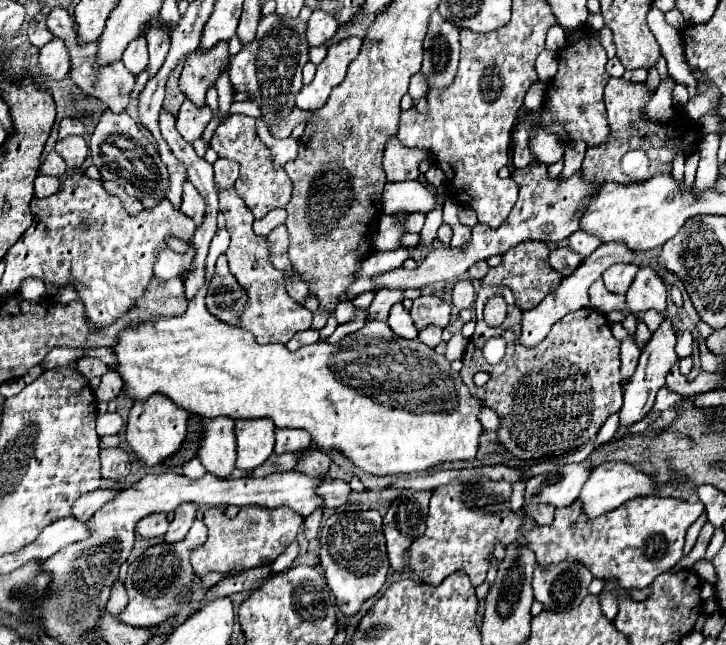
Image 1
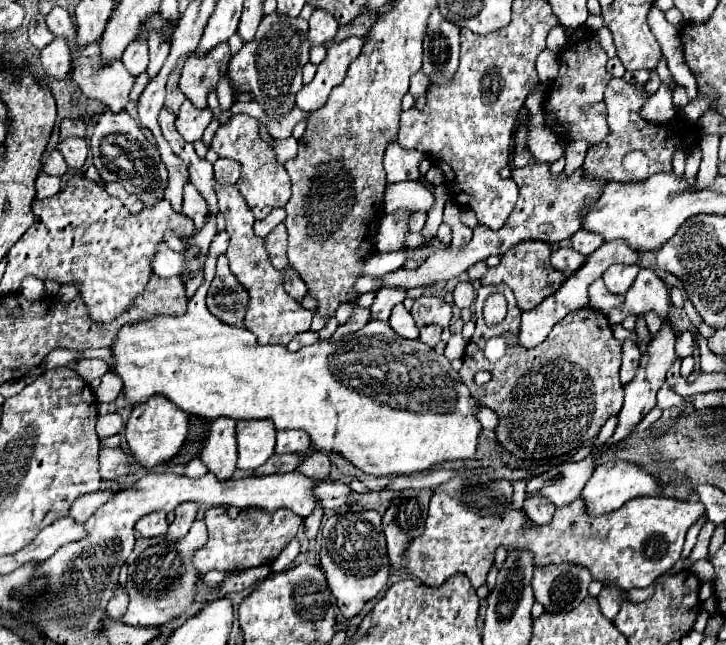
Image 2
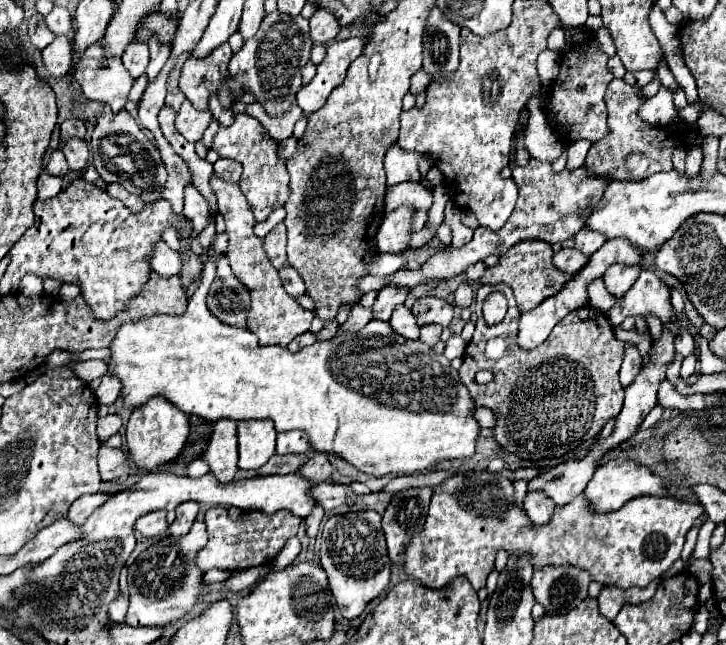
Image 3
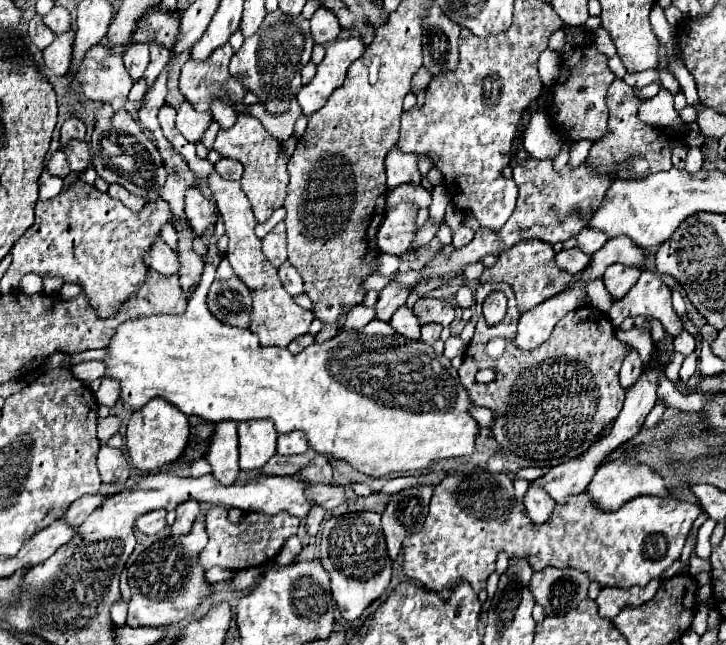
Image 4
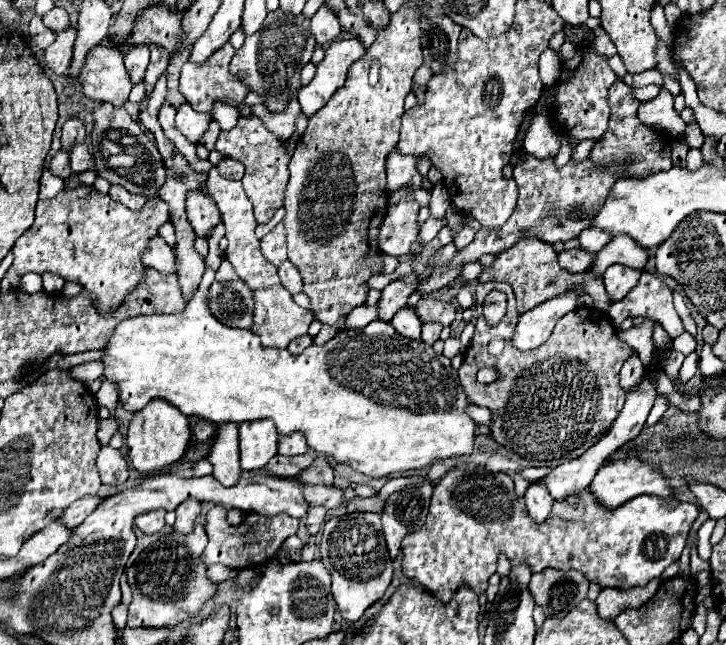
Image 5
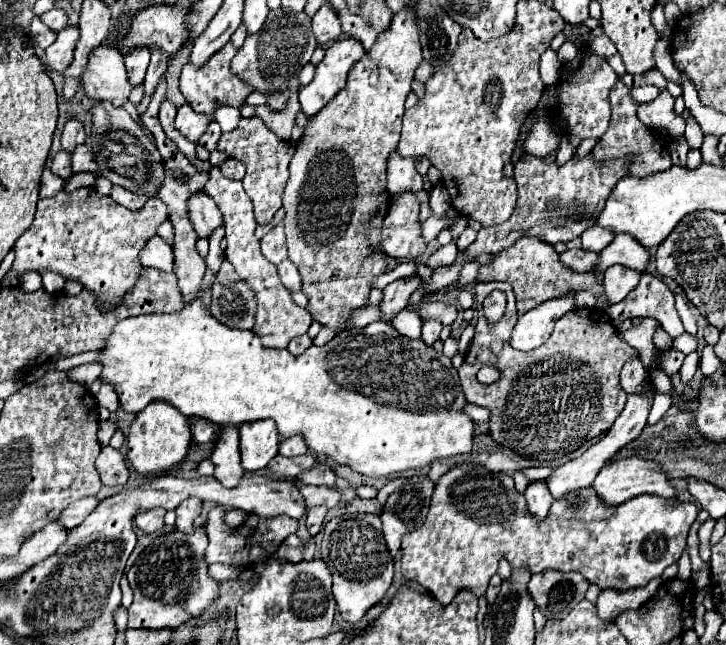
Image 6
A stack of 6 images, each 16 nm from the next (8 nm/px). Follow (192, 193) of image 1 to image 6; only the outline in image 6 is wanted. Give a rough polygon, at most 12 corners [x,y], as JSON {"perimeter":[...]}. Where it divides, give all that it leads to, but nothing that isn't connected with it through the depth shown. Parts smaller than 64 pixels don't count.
{"perimeter":[[204,192],[188,198],[188,218],[198,238],[222,224],[216,202]]}

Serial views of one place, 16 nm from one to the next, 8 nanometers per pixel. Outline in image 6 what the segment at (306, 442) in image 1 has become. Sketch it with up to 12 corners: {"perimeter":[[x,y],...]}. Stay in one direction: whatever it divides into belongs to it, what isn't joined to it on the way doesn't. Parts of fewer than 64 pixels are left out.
{"perimeter":[[304,436],[280,438],[282,456],[306,454]]}

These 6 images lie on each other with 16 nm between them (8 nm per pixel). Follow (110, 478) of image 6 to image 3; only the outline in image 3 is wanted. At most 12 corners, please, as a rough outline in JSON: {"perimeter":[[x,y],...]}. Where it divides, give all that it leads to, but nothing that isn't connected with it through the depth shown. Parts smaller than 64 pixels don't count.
{"perimeter":[[100,448],[102,480],[122,482],[130,460],[120,448]]}

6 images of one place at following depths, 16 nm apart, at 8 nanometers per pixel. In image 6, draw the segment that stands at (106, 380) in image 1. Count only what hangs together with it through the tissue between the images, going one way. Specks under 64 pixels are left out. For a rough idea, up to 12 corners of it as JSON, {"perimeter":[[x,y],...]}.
{"perimeter":[[102,382],[96,400],[110,412],[118,400],[114,386]]}

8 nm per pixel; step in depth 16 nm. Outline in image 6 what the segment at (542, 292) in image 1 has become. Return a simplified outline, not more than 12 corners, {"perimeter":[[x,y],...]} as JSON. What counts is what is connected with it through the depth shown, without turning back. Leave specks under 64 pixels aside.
{"perimeter":[[520,238],[480,268],[478,282],[508,282],[518,314],[572,290],[588,272],[562,268],[554,246]]}

